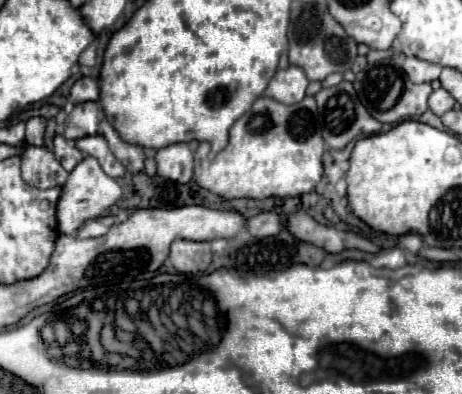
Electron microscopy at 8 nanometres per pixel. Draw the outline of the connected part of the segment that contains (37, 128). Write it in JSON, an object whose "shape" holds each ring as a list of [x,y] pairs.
{"shape":[[[30,118],[26,122],[26,142],[30,146],[44,146],[46,118]]]}

